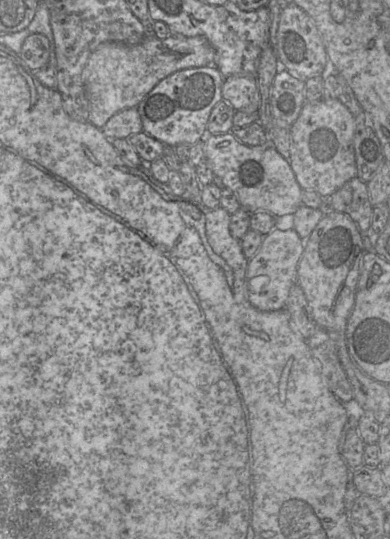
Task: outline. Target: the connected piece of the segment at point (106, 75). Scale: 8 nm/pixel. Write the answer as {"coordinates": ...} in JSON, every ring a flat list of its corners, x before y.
{"coordinates":[[152,32,135,45,118,41,99,44,82,71,89,101,89,122,101,129,117,112,137,107,160,80,181,69,213,65,214,58,215,51,203,36,169,34,165,39,159,39]]}

